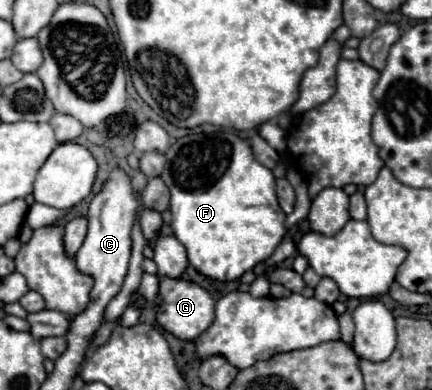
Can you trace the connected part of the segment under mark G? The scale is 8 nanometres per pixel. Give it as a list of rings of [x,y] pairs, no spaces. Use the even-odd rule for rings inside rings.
[[[160,278],[160,306],[158,306],[158,314],[156,314],[156,320],[158,324],[174,334],[176,338],[180,340],[186,340],[186,342],[192,342],[196,340],[204,330],[208,330],[208,326],[212,324],[212,318],[214,318],[214,298],[210,296],[210,292],[206,292],[204,288],[200,288],[198,284],[194,282],[188,282],[188,280],[182,280],[182,278]]]

